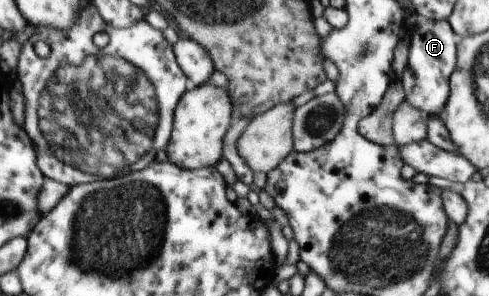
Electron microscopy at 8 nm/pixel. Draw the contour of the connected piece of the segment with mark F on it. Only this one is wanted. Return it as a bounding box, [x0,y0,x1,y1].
[401,16,458,116]

